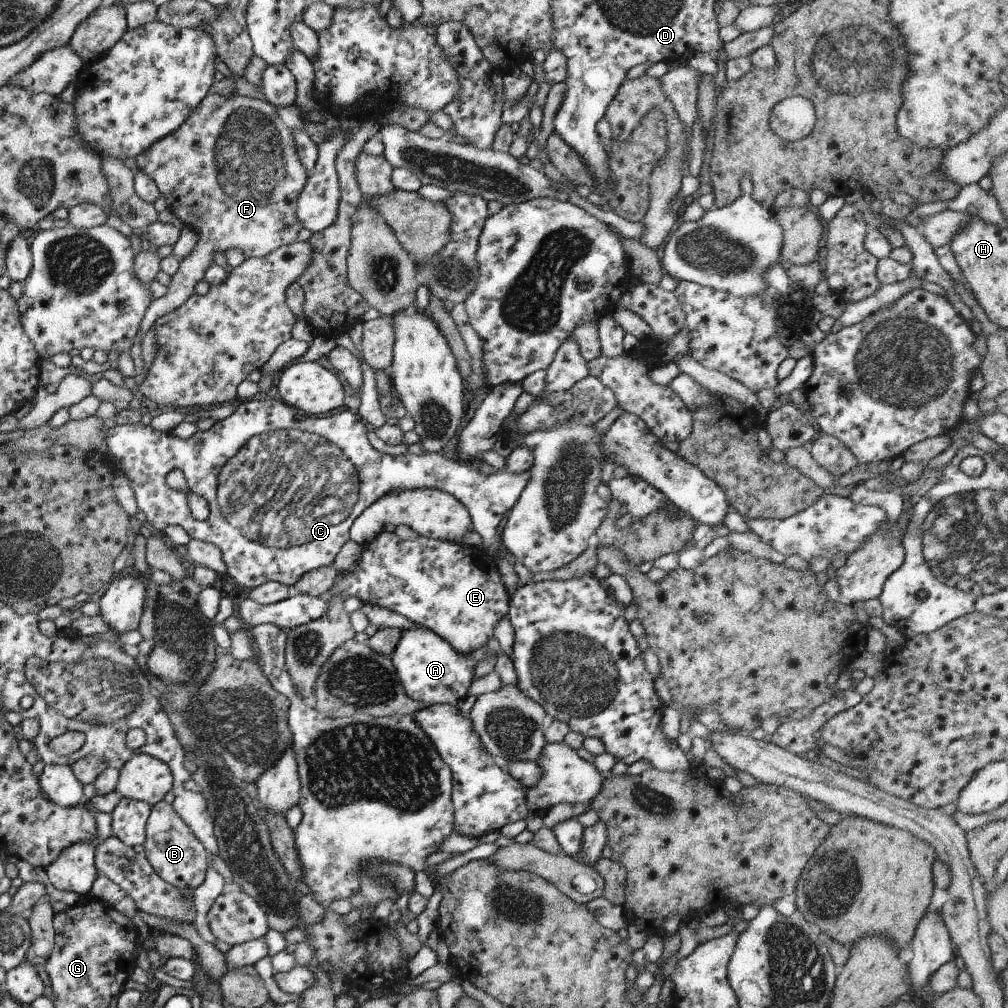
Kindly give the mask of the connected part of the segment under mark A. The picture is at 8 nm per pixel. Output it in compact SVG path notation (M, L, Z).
M415 628L415 630L401 630L401 636L391 651L390 660L401 687L408 698L423 704L449 704L456 707L456 703L466 696L466 691L472 682L475 664L483 662L489 656L498 656L497 652L487 646L475 648L469 654L457 654L453 646L449 646L431 630Z

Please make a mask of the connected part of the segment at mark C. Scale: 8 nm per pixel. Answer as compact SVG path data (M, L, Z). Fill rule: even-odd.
M262 399L262 400L241 400L234 411L227 414L226 418L219 420L213 424L209 430L197 431L195 434L189 438L183 440L177 438L169 432L159 432L159 430L153 430L150 424L143 425L140 422L135 422L129 425L112 425L110 424L105 430L105 456L109 463L111 463L114 468L119 469L125 474L127 480L129 480L129 486L133 491L135 498L135 504L137 505L138 515L143 520L144 524L150 527L152 531L163 531L166 525L176 525L180 526L191 539L197 539L199 541L207 542L213 544L219 550L221 554L221 560L227 570L226 574L233 578L233 580L241 587L253 589L261 584L268 581L276 581L283 584L287 588L292 588L308 571L312 569L320 568L321 566L329 566L334 562L335 556L341 550L341 546L350 538L348 536L350 532L351 524L355 521L355 518L359 517L359 514L366 510L373 502L376 502L381 496L385 494L401 491L401 490L415 490L415 489L437 489L450 496L453 496L456 500L459 500L460 504L463 504L467 508L469 519L471 522L471 529L473 532L477 533L480 537L481 543L479 549L483 552L488 552L489 548L495 544L494 535L497 532L497 526L503 514L513 507L513 504L517 502L521 490L525 488L527 480L529 480L529 474L525 472L517 472L517 474L509 474L509 472L496 471L494 474L484 475L482 472L478 472L470 468L468 462L463 462L463 460L458 460L454 458L445 458L439 453L425 453L421 455L401 454L399 456L389 456L389 454L381 454L377 452L375 448L372 448L366 438L366 429L364 423L358 418L352 410L343 410L341 412L335 412L331 414L329 418L327 416L319 416L319 418L305 416L303 413L299 413L295 408L287 406L279 400ZM262 464L267 464L269 470L267 474L269 480L263 482L259 480L259 492L257 492L257 500L251 500L251 498L245 498L247 494L243 494L243 490L239 492L239 488L243 488L241 484L246 485L246 488L251 484L252 478L257 482L255 474L258 473L260 466ZM179 469L183 473L185 482L187 484L187 492L192 492L194 494L202 497L207 505L209 506L209 516L199 522L199 520L194 520L191 518L189 508L187 506L187 496L186 493L181 491L173 490L165 484L166 474L173 470Z

